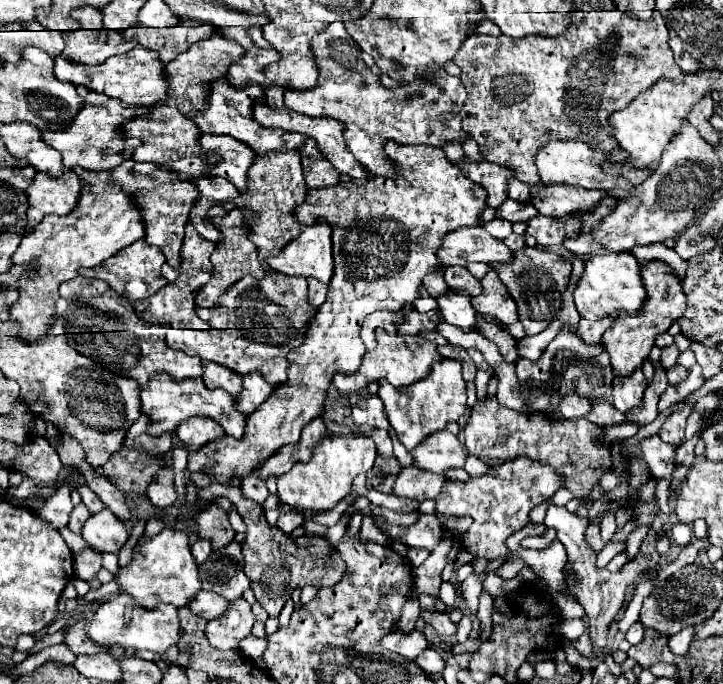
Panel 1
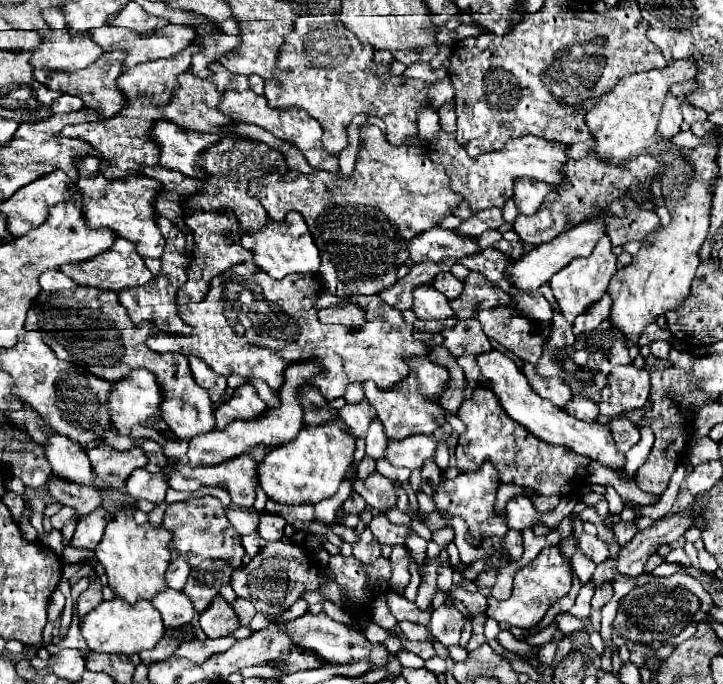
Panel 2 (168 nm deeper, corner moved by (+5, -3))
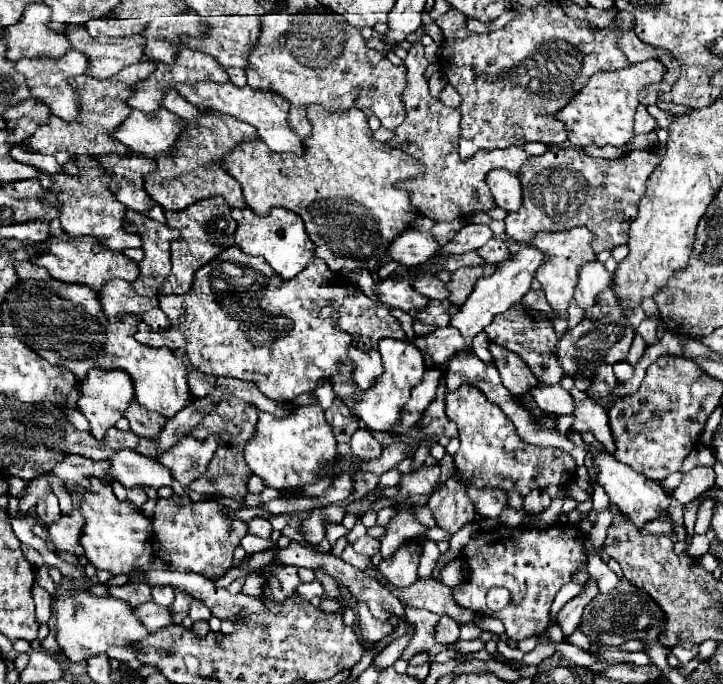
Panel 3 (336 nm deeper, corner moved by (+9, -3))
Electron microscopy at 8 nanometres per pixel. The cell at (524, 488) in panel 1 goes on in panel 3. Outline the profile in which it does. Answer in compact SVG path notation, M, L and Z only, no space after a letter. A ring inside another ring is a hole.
M456 478L442 482L428 500L428 506L436 518L436 524L450 534L458 532L466 522L476 518L476 506L470 500L466 486Z

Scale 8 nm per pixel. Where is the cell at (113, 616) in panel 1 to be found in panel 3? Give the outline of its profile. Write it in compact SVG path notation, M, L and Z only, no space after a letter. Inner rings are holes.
M88 592L56 594L56 602L52 602L52 610L58 612L58 622L56 622L58 644L66 652L66 656L74 662L104 654L110 646L136 644L144 640L146 634L150 634L146 626L140 622L138 614L134 612L134 606L114 596L98 598L98 596L90 596Z

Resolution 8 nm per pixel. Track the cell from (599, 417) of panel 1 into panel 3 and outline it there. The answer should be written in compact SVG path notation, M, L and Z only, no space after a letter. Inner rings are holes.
M538 384L538 388L532 394L534 402L538 404L540 410L550 412L550 414L572 414L574 412L574 398L570 392L566 392L560 384L548 386L548 384Z

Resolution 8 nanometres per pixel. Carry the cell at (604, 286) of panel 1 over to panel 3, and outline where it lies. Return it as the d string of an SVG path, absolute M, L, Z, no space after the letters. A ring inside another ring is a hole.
M578 226L568 232L558 232L558 234L538 234L538 238L534 242L530 242L532 246L540 248L548 256L548 262L536 270L536 278L542 284L542 290L544 290L552 310L558 312L558 316L564 320L568 320L568 306L574 298L580 268L584 264L596 260L596 252L592 250L592 238L594 238L594 234L590 234L590 230L586 230L586 226Z

